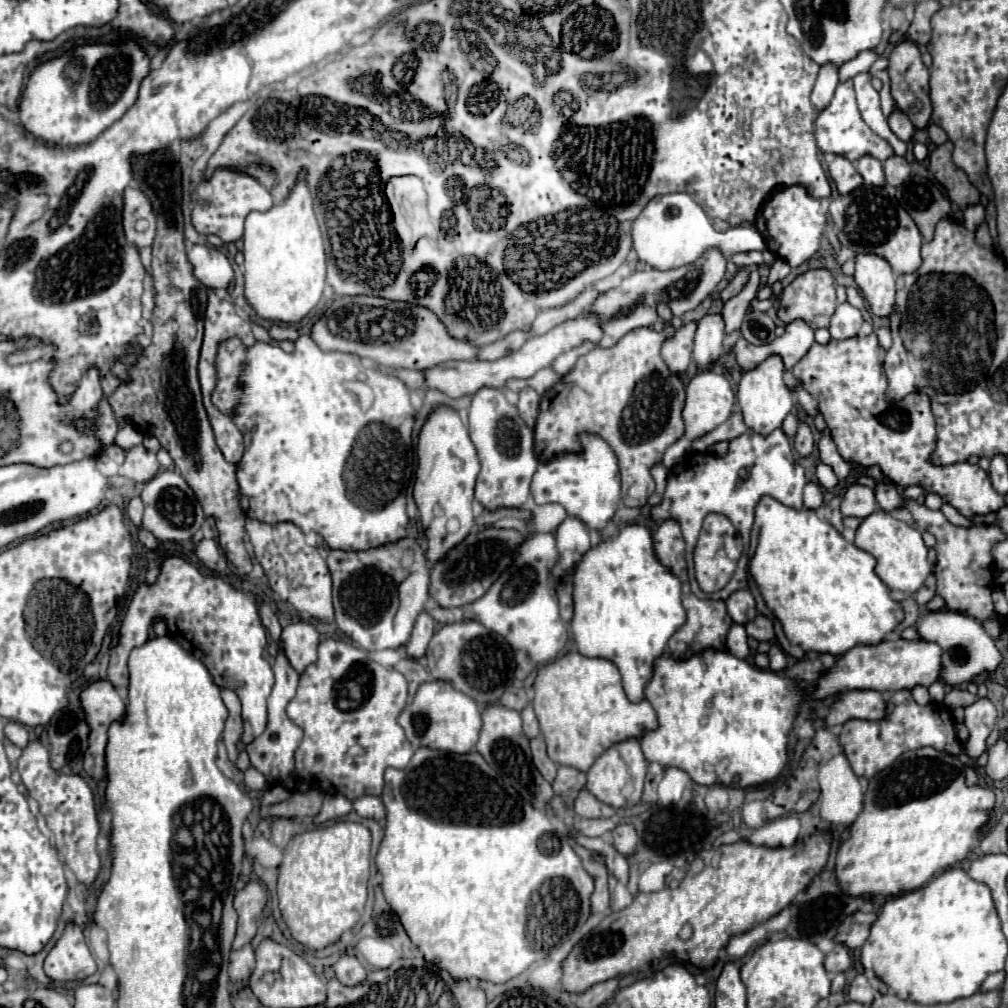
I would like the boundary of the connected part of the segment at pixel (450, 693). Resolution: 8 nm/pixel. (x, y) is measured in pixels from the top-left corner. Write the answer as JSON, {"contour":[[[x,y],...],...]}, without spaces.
{"contour":[[[434,680],[418,688],[416,696],[400,714],[398,722],[404,728],[406,738],[414,748],[426,746],[426,748],[442,750],[442,752],[468,754],[478,740],[478,734],[482,728],[482,714],[478,704],[472,702],[472,698],[454,690],[448,682]]]}

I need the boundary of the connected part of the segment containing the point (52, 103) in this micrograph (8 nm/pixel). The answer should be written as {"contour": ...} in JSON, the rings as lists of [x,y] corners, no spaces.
{"contour":[[[136,40],[84,44],[34,68],[20,100],[20,124],[36,138],[60,146],[96,140],[136,102],[138,86],[150,72],[150,58]]]}

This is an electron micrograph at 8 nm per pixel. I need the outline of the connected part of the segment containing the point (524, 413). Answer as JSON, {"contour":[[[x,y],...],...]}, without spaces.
{"contour":[[[524,388],[520,392],[520,400],[518,400],[518,412],[524,418],[524,422],[532,428],[538,416],[538,406],[540,406],[540,396],[536,394],[534,388]]]}

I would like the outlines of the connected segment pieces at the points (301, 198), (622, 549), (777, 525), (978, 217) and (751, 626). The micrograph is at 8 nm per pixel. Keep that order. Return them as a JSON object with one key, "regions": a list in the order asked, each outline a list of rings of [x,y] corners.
{"regions":[[[[306,172],[298,174],[298,180],[286,200],[274,204],[266,212],[250,212],[244,228],[244,276],[246,276],[246,298],[256,314],[270,322],[298,322],[302,320],[322,298],[326,282],[326,254],[324,238],[314,214],[312,196],[306,184]]],[[[628,524],[612,540],[590,548],[574,568],[572,632],[578,652],[588,658],[610,660],[622,676],[630,702],[644,700],[644,688],[654,674],[654,660],[666,652],[670,636],[686,622],[682,584],[668,574],[652,554],[652,532]]],[[[764,496],[756,514],[766,514],[768,518],[760,526],[758,548],[750,560],[750,574],[754,576],[768,608],[782,622],[790,640],[791,656],[802,658],[806,652],[842,656],[856,644],[880,644],[886,634],[904,620],[900,602],[890,596],[888,586],[874,572],[876,558],[846,542],[840,532],[828,522],[822,522],[814,510],[794,510]]],[[[974,204],[974,206],[968,206],[966,210],[964,210],[964,226],[970,230],[970,232],[974,232],[980,224],[984,222],[984,206],[982,204]]],[[[760,614],[760,616],[756,616],[756,620],[746,624],[746,632],[748,632],[748,636],[756,638],[758,642],[772,640],[774,638],[774,624],[766,616]]]]}

